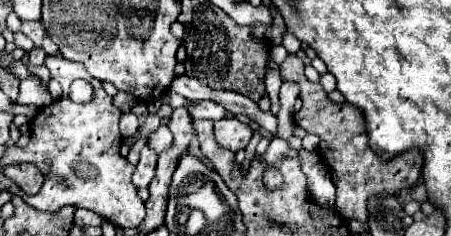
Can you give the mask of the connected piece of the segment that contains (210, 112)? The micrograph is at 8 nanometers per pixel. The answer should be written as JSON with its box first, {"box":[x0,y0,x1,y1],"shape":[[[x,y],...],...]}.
{"box":[187,102,227,120],"shape":[[[189,102],[187,104],[193,118],[209,118],[209,120],[221,120],[227,116],[227,110],[217,102]]]}

